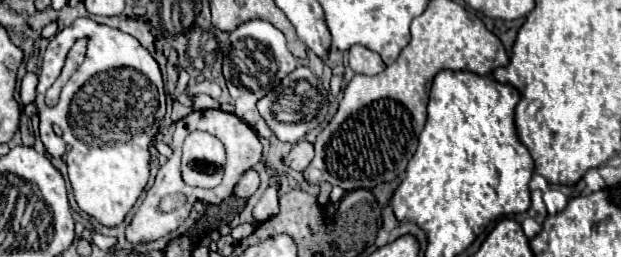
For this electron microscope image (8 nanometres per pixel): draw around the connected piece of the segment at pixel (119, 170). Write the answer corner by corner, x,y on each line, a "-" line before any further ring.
78,18
74,20
72,26
66,26
64,30
60,30
58,36
54,36
48,46
60,46
62,42
74,42
72,38
66,38
66,34
76,34
78,38
82,36
90,38
86,60
66,82
60,94
60,102
54,108
48,108
44,104
44,90
50,86
50,78
46,74
48,60
42,62
42,76
40,76
42,80
36,88
36,100
34,100
38,108
38,116
40,116
40,134
50,134
50,122
56,122
62,128
64,132
62,140
70,146
70,152
66,154
68,178
70,178
72,192
74,192
74,198
80,210
96,218
102,226
116,228
118,224
124,222
126,214
136,204
136,200
140,198
142,190
148,184
148,176
150,176
148,146
154,140
158,126
164,118
164,110
166,110
162,72
154,56
134,36
120,32
116,28
110,28
106,24
98,24
90,18

